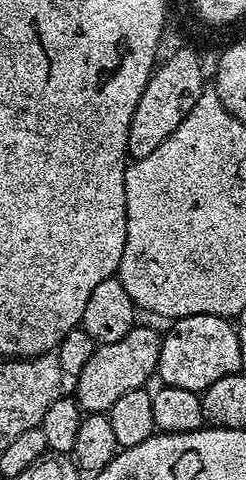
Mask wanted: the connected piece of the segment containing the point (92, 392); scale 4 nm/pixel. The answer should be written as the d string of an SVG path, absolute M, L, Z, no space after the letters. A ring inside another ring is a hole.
M136 324L128 334L121 336L121 340L96 345L93 356L89 356L89 364L85 364L85 368L81 368L74 379L73 397L79 409L101 414L110 411L111 406L117 404L121 396L125 396L125 392L144 389L148 385L147 381L156 377L162 343L160 331L155 331L151 326Z

